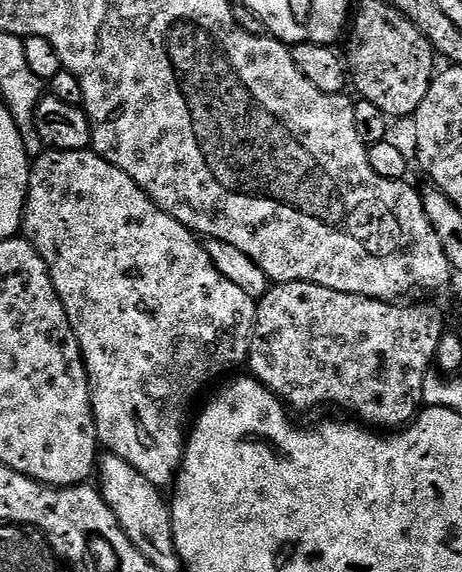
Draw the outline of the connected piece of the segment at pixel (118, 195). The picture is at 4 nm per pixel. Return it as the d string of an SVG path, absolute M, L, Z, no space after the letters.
M89 149L46 151L32 162L29 170L29 194L25 197L23 237L24 240L33 244L35 251L43 259L43 263L51 275L51 283L55 287L55 291L67 311L67 319L75 331L75 339L81 348L81 354L85 360L85 370L89 376L89 394L93 404L93 418L97 428L98 442L108 452L119 455L119 459L127 459L127 463L131 463L131 467L135 467L135 471L139 471L139 475L143 475L143 479L147 479L147 483L158 487L172 486L177 470L181 468L181 460L185 457L187 426L191 421L189 408L192 407L193 400L200 395L204 385L209 385L212 381L217 380L220 382L226 375L234 372L232 369L236 365L244 366L246 364L249 356L249 343L253 336L253 325L257 321L257 301L248 297L240 287L235 287L235 283L231 283L231 279L224 277L215 267L215 263L211 263L198 234L193 233L186 225L179 223L174 217L162 211L126 173L119 171L119 167L107 163L107 159L103 159L98 153Z

